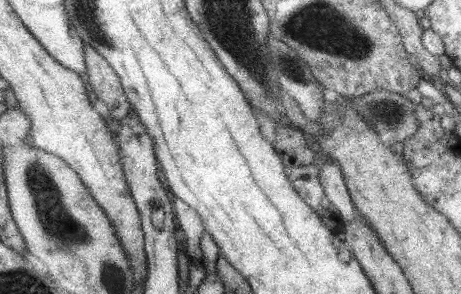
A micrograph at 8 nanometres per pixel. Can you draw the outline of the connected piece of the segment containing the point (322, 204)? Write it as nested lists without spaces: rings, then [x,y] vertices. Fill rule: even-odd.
[[[311,164],[292,167],[288,173],[288,180],[301,200],[335,233],[341,229],[343,222],[323,192],[319,182],[319,170]]]

